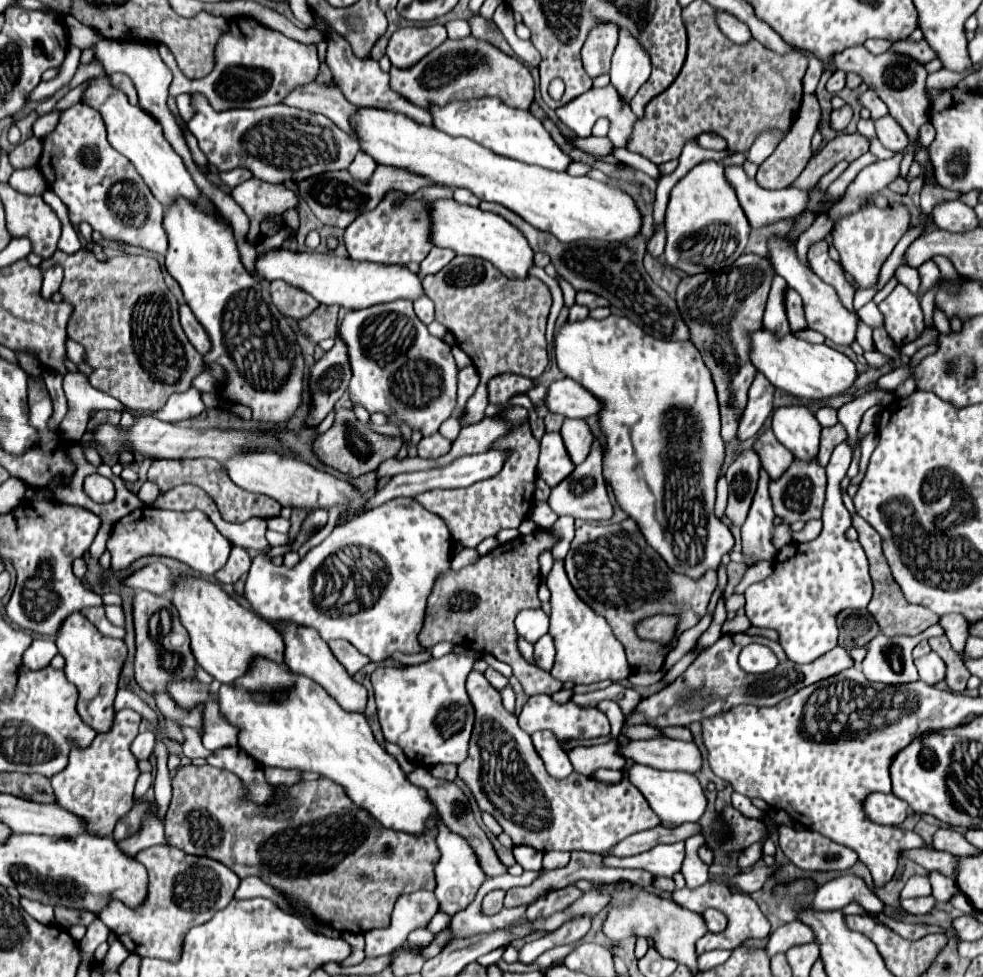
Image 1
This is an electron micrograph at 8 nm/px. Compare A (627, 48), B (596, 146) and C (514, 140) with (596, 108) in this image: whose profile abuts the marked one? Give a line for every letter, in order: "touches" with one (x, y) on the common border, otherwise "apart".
A: touches (618, 94)
B: touches (583, 137)
C: apart

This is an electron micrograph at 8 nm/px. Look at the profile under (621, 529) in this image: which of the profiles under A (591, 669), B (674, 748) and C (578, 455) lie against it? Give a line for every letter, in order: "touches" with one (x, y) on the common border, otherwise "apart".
A: touches (598, 614)
B: apart
C: apart

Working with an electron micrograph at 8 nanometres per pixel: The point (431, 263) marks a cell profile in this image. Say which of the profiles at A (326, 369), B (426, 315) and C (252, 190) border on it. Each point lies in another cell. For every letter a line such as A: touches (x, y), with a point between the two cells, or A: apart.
A: apart
B: apart
C: apart

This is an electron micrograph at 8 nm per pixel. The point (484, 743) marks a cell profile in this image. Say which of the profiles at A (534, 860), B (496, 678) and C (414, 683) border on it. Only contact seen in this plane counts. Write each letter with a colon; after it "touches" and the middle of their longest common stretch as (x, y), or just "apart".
A: touches (530, 846)
B: touches (490, 683)
C: touches (473, 716)

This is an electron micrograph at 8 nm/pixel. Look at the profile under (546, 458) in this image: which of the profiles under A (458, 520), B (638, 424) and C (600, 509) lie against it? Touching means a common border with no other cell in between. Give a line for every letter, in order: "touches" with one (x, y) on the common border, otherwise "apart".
A: touches (537, 458)
B: apart
C: touches (564, 478)

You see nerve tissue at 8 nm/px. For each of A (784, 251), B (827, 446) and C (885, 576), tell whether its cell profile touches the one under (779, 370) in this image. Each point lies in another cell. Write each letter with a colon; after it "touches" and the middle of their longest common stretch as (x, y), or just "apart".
A: touches (832, 344)
B: apart
C: apart

